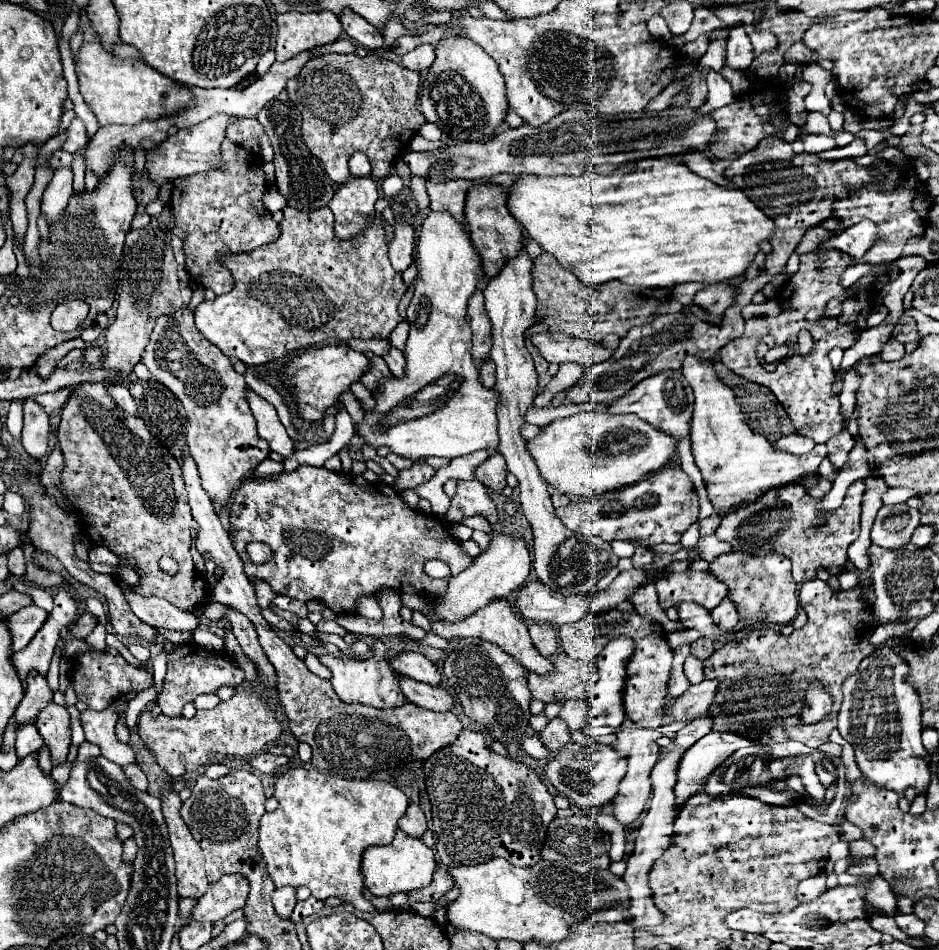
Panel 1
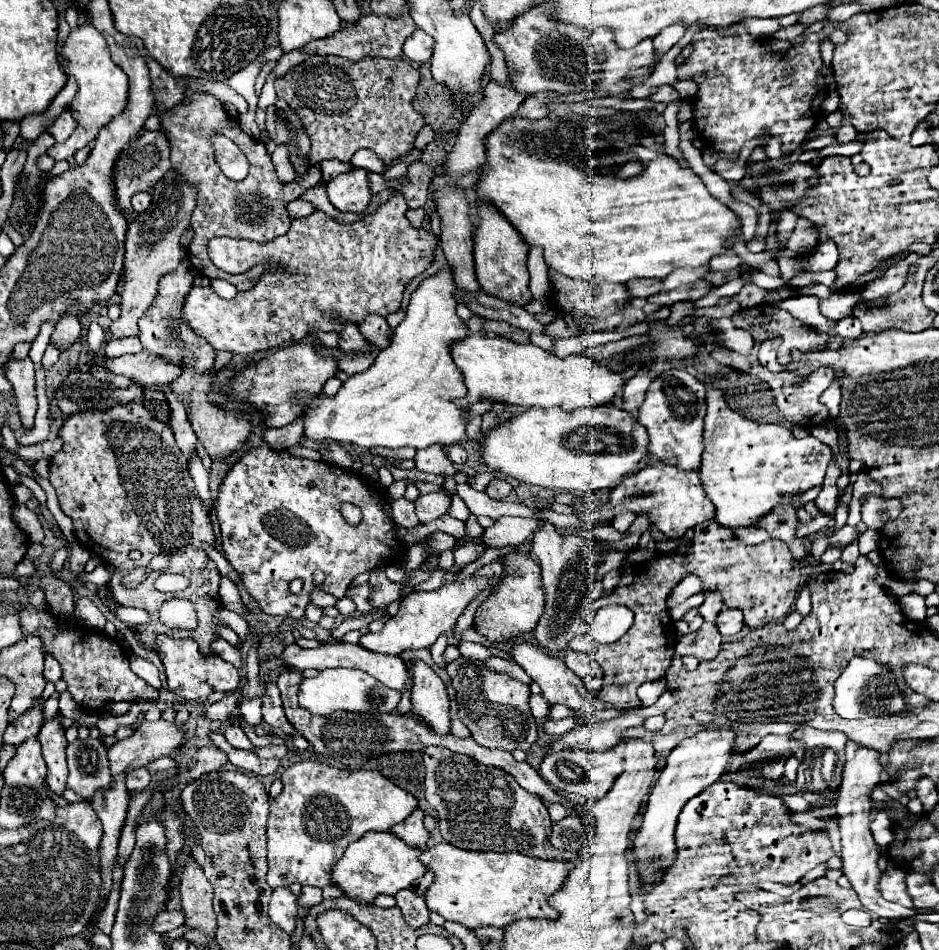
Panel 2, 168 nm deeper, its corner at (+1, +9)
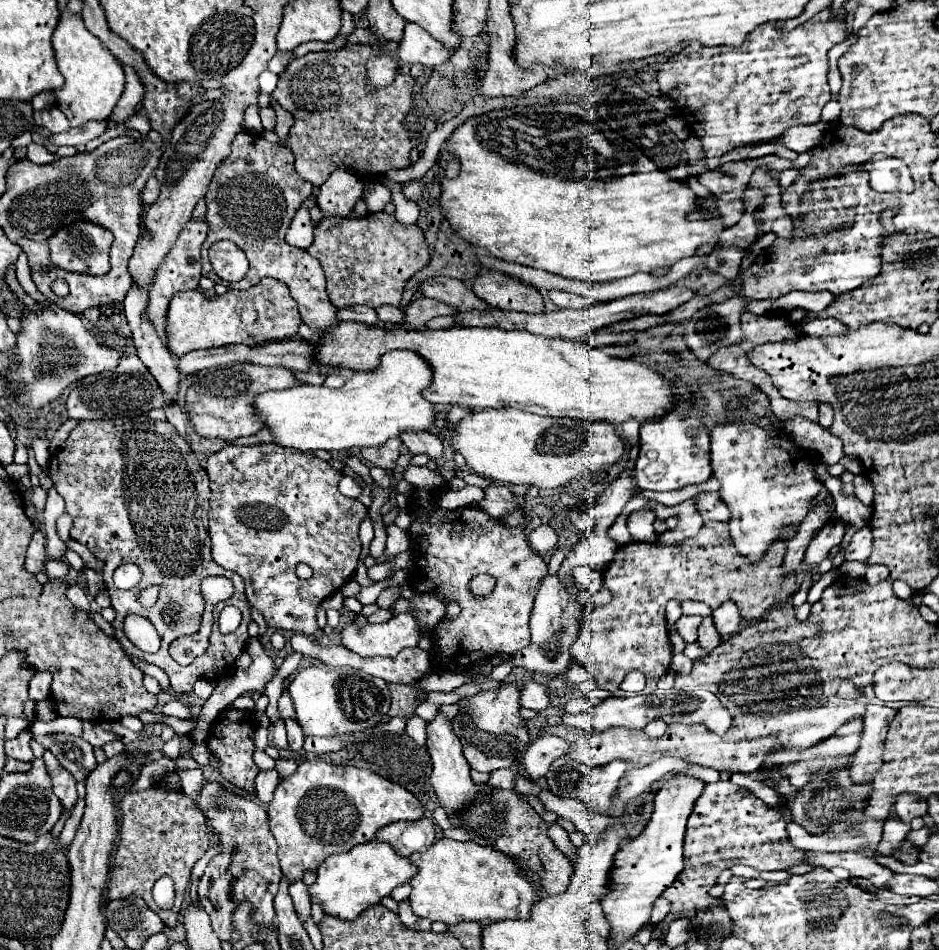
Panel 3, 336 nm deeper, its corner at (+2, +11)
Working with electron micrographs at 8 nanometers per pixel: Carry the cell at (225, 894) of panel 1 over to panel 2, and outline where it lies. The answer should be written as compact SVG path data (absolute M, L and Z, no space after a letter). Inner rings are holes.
M162 909L156 917L154 917L154 923L152 923L152 931L158 931L158 933L168 933L176 927L182 927L184 925L184 913L182 911L166 911Z

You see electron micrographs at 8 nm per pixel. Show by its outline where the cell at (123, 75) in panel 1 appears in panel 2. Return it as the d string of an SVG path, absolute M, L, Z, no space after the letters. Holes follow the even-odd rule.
M90 23L70 31L68 39L60 49L60 55L62 59L66 59L66 65L62 67L64 73L72 75L78 83L78 93L70 103L70 113L78 121L78 127L74 129L74 133L66 143L62 145L56 143L46 153L56 161L62 161L62 159L72 161L78 149L90 145L96 139L102 125L106 125L110 119L114 119L124 111L126 99L128 99L128 79L126 79L126 73L110 59L110 49L106 45L106 39Z

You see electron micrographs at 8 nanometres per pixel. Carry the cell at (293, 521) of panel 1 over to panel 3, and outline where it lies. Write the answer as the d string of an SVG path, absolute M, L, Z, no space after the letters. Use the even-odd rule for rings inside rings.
M275 443L251 447L229 445L207 459L205 471L211 479L209 531L215 563L243 577L249 605L263 613L269 627L315 635L319 631L315 623L317 605L337 593L357 569L361 557L359 525L367 517L367 507L339 493L337 485L343 473L335 471L327 461ZM299 563L313 567L311 579L301 581L295 577L295 567Z

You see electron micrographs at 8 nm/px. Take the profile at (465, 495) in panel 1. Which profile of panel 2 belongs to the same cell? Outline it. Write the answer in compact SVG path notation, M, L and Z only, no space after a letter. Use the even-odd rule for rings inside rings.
M434 445L434 447L426 447L422 451L416 451L414 461L416 461L416 469L420 469L420 471L444 475L446 477L444 487L450 489L450 491L454 491L454 487L456 487L456 481L454 481L456 469L454 469L452 461L446 457L444 447Z

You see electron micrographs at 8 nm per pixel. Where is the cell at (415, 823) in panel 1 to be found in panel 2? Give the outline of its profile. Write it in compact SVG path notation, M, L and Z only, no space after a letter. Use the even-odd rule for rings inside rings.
M416 809L408 819L404 819L404 821L398 823L398 825L394 825L394 827L390 829L390 833L394 833L394 835L396 835L398 839L402 839L406 845L424 851L430 835L428 835L428 831L426 831L422 819L424 819L424 813L422 813L420 809Z

